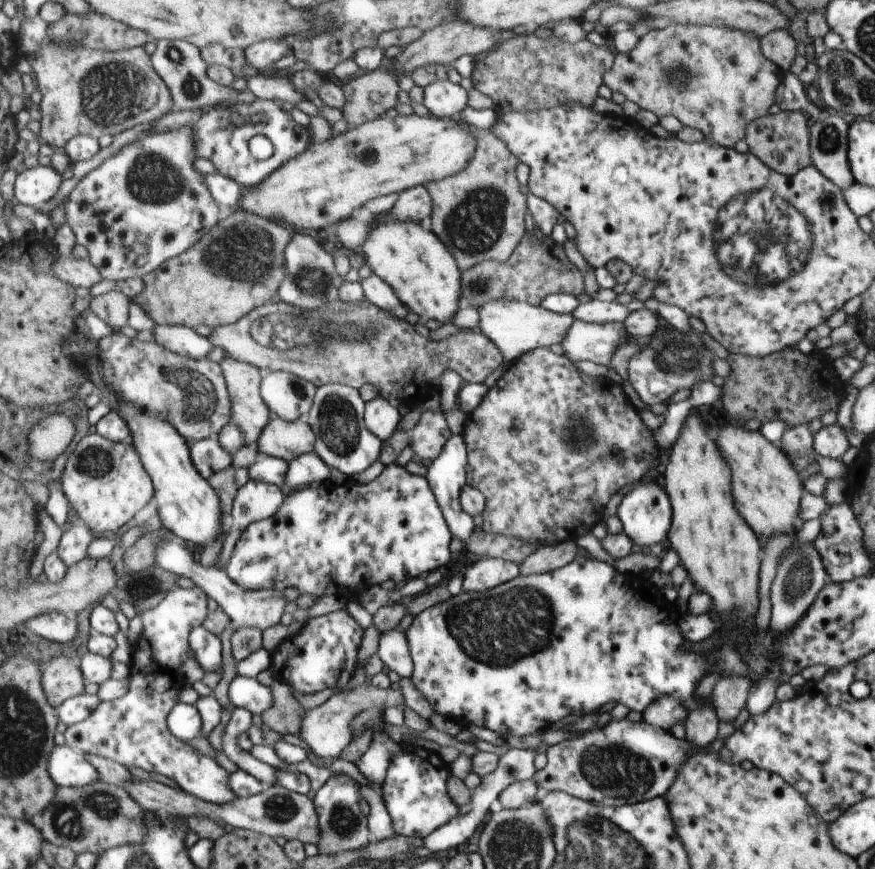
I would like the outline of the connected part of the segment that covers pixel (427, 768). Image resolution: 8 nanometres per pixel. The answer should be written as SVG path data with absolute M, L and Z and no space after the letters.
M400 743L401 748L388 761L380 796L395 835L425 838L437 826L445 824L451 816L460 814L457 806L445 794L445 776L449 774L437 754L421 750L412 744Z

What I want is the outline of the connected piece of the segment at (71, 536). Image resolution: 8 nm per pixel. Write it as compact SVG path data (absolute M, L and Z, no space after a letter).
M75 524L68 532L62 534L57 547L57 554L71 567L88 558L88 551L95 541L94 531L86 524Z

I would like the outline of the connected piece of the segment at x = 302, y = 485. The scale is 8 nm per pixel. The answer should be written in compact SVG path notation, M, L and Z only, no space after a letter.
M315 453L299 456L289 463L286 484L292 491L309 488L313 482L328 483L331 468Z

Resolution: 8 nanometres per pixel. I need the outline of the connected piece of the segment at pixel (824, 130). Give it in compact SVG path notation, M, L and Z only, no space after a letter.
M822 114L808 128L810 164L840 189L847 188L853 182L845 158L845 132L847 124L835 114Z

